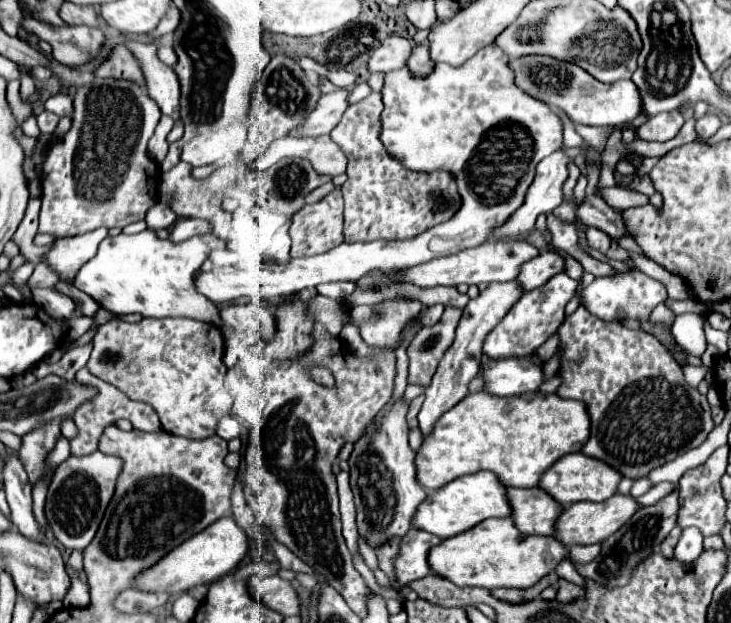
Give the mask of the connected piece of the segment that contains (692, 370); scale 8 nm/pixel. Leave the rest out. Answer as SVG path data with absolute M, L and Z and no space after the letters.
M704 365L701 366L685 366L685 382L689 387L697 388L699 383L704 379L708 368Z

